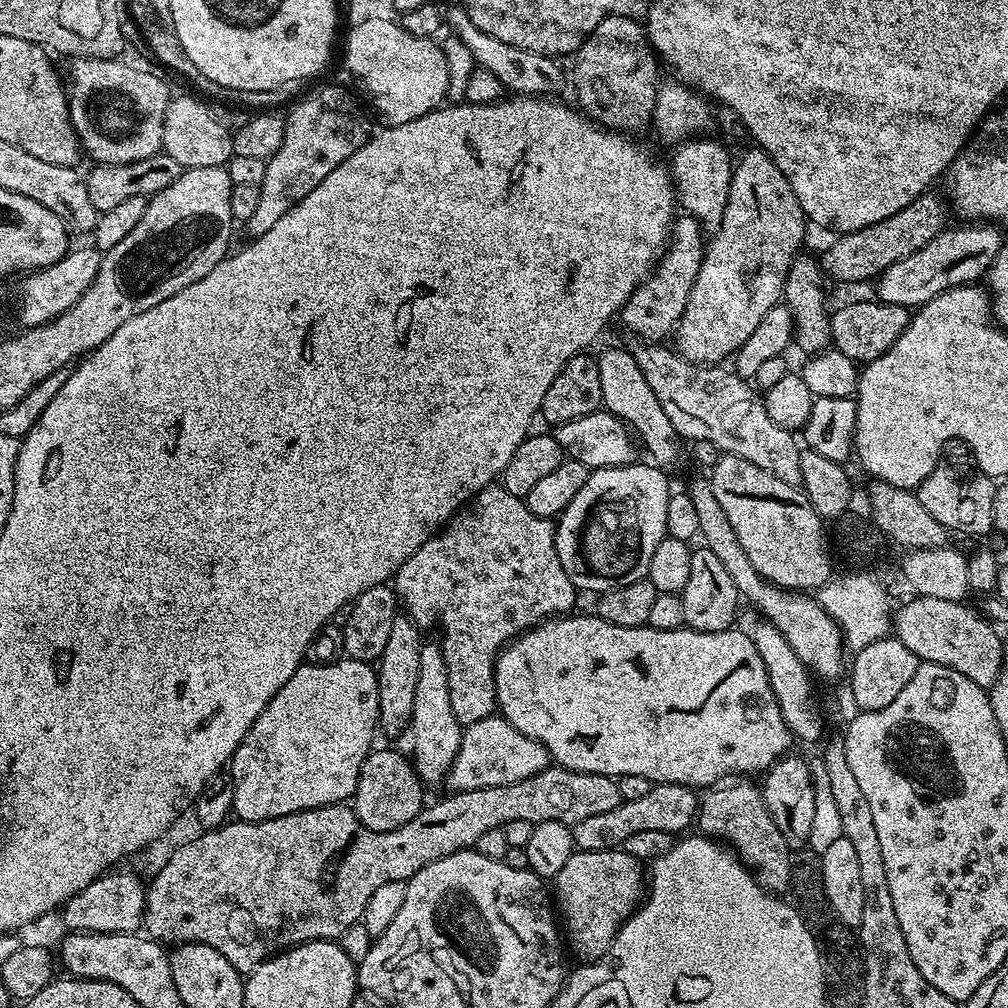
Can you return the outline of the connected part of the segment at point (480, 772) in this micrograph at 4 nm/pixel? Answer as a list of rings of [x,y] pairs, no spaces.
[[[499,714],[482,718],[482,722],[474,722],[463,729],[460,737],[460,749],[448,771],[447,787],[452,792],[465,792],[466,790],[482,790],[486,786],[510,786],[510,782],[522,782],[522,778],[530,778],[549,767],[550,757],[543,746],[534,738],[522,734],[522,730],[514,730],[508,721]]]

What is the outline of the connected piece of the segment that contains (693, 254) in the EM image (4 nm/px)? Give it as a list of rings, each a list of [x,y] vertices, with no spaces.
[[[689,214],[681,215],[677,215],[672,221],[670,239],[660,253],[654,270],[636,287],[634,294],[630,294],[618,313],[618,320],[633,332],[633,337],[641,341],[660,342],[664,340],[663,336],[673,335],[677,322],[686,310],[694,278],[698,278],[698,270],[704,261],[706,240],[705,237],[700,237],[702,224]]]

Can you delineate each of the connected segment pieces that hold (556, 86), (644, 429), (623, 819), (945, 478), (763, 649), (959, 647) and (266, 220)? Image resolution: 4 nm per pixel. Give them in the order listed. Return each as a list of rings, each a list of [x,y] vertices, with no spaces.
[[[456,4],[449,9],[445,9],[445,25],[447,29],[465,43],[470,54],[474,55],[477,67],[490,70],[492,74],[498,76],[504,88],[515,95],[543,95],[550,96],[556,94],[562,86],[562,72],[553,57],[544,56],[532,51],[524,51],[521,48],[510,46],[493,35],[486,34],[485,31],[478,30],[470,18],[467,10],[462,4]]]
[[[608,348],[596,356],[598,378],[602,381],[602,405],[611,415],[624,422],[638,437],[639,443],[644,443],[648,451],[647,459],[662,471],[672,474],[680,464],[680,459],[686,456],[686,444],[673,423],[666,418],[666,413],[659,405],[658,398],[646,382],[642,370],[632,357],[629,349]]]
[[[653,784],[652,789],[643,798],[637,798],[635,802],[625,800],[618,806],[614,806],[614,810],[605,810],[603,814],[593,814],[591,818],[586,818],[583,822],[571,825],[572,842],[581,852],[611,852],[624,845],[626,838],[631,838],[634,834],[640,833],[641,830],[662,830],[673,834],[687,833],[691,829],[688,827],[691,824],[693,827],[697,816],[697,789],[690,788],[687,784]]]
[[[956,446],[953,452],[945,451],[936,461],[934,470],[923,477],[920,487],[915,489],[922,506],[926,506],[930,518],[938,518],[949,533],[961,532],[964,536],[984,536],[991,533],[991,506],[997,485],[993,477],[988,476],[976,466],[972,453]]]
[[[757,619],[757,624],[750,628],[754,642],[754,650],[758,650],[758,658],[762,658],[762,666],[766,666],[766,678],[770,682],[770,690],[774,690],[774,698],[782,710],[784,720],[797,741],[812,744],[824,732],[824,716],[816,709],[816,700],[812,697],[813,677],[798,654],[788,645],[786,638],[769,620]]]
[[[913,595],[911,599],[901,608],[895,609],[896,639],[903,642],[909,650],[914,650],[921,662],[950,666],[950,670],[966,674],[970,682],[985,690],[991,689],[1000,673],[1002,658],[1006,655],[1006,648],[1000,641],[1001,633],[975,607],[967,608],[967,603],[918,595]]]
[[[328,84],[325,88],[316,88],[308,92],[284,116],[284,137],[282,146],[267,160],[266,178],[260,183],[260,197],[254,215],[243,221],[242,228],[255,238],[266,234],[282,219],[282,214],[290,210],[310,190],[314,190],[350,154],[361,148],[370,139],[368,120],[356,100],[344,88],[335,88]]]

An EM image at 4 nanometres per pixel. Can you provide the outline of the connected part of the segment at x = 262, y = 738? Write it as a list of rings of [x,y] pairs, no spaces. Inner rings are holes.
[[[341,658],[332,664],[309,664],[307,662],[301,664],[298,670],[294,670],[290,682],[286,682],[286,686],[282,686],[282,690],[278,690],[278,694],[274,694],[274,698],[270,698],[266,710],[262,710],[262,714],[258,714],[254,726],[250,726],[246,738],[242,738],[238,750],[232,755],[230,761],[230,775],[234,790],[232,812],[239,819],[262,822],[263,820],[282,818],[286,814],[294,814],[302,810],[321,808],[327,804],[338,804],[351,798],[358,786],[358,774],[362,770],[362,762],[366,762],[369,752],[373,751],[374,743],[372,744],[372,739],[375,738],[376,732],[378,736],[378,721],[380,719],[380,711],[378,710],[379,697],[376,668],[371,663],[363,660]]]

